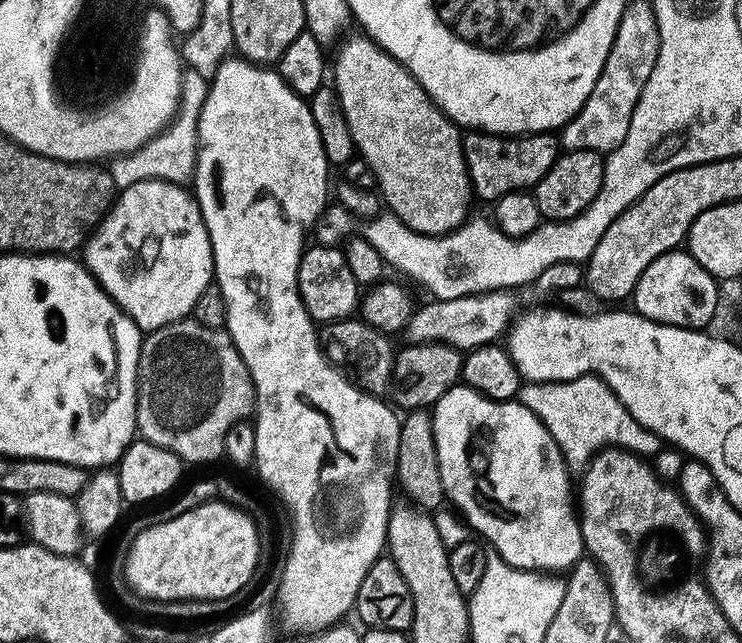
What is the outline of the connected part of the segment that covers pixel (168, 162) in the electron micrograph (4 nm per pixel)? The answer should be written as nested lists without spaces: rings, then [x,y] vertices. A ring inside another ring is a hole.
[[[191,70],[183,73],[180,81],[180,106],[171,124],[160,135],[148,140],[141,148],[125,152],[111,161],[110,171],[117,189],[134,186],[134,182],[165,180],[171,184],[187,185],[196,174],[196,149],[198,148],[198,118],[208,97],[210,80]]]

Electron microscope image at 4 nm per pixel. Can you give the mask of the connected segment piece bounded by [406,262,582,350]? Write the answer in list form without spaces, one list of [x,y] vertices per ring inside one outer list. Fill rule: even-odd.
[[[558,262],[532,281],[530,287],[524,286],[516,290],[498,292],[481,292],[475,296],[459,296],[449,300],[433,299],[432,304],[424,304],[415,309],[406,329],[408,344],[448,344],[452,348],[467,350],[483,344],[499,341],[507,333],[514,317],[516,307],[520,304],[520,296],[528,300],[532,292],[538,299],[544,300],[555,292],[568,292],[582,284],[582,268],[579,264]],[[520,295],[520,296],[519,296]],[[500,336],[500,337],[499,337]]]

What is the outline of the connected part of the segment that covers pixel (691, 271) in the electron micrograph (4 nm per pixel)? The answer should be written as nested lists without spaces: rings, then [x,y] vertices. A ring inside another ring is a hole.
[[[677,250],[654,258],[654,262],[642,270],[642,278],[638,278],[638,286],[633,290],[630,300],[636,303],[633,304],[635,311],[647,320],[679,328],[704,330],[716,316],[720,288],[717,280],[702,270],[702,266],[698,266],[696,259],[687,250]]]

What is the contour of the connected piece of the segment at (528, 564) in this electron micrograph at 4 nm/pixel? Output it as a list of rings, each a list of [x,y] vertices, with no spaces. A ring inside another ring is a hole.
[[[457,386],[452,388],[434,405],[430,412],[432,418],[432,429],[434,430],[434,446],[438,454],[438,470],[442,474],[442,486],[444,495],[458,511],[464,512],[468,519],[468,524],[477,532],[477,537],[483,538],[490,545],[491,551],[499,559],[504,560],[515,568],[525,568],[528,572],[543,572],[545,574],[560,574],[565,570],[571,570],[585,555],[584,539],[580,533],[580,522],[577,509],[574,507],[574,484],[568,481],[570,469],[560,452],[554,438],[548,433],[546,426],[527,408],[516,400],[491,400],[482,394],[478,394],[474,389],[467,386]]]

